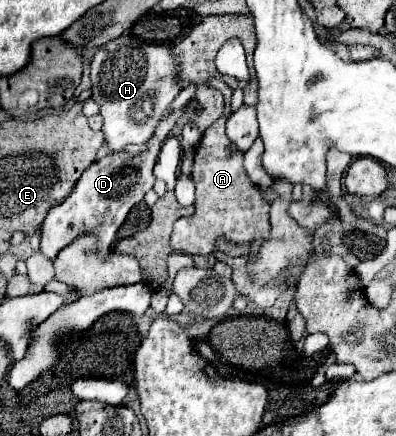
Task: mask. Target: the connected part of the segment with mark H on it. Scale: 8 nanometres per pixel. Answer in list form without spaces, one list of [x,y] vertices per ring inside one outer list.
[[[121,36],[117,40],[107,42],[95,52],[91,60],[91,90],[93,90],[91,98],[101,106],[101,116],[103,116],[101,132],[111,152],[121,152],[127,144],[143,144],[153,136],[159,116],[179,94],[177,82],[173,80],[175,74],[177,74],[177,66],[173,64],[169,44],[145,44],[135,36]]]

